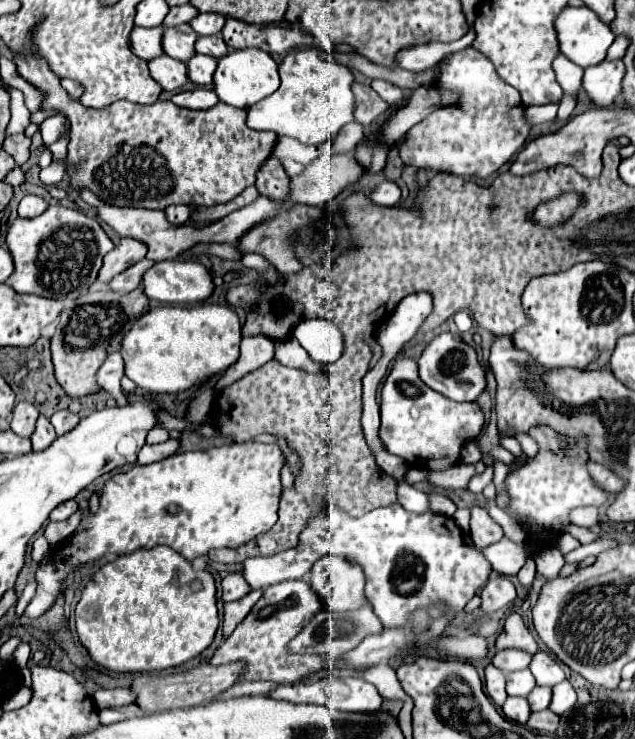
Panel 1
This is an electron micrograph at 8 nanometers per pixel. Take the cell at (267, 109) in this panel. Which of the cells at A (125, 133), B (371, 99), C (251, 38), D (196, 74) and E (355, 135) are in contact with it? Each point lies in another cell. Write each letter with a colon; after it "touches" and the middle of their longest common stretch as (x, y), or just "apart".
A: touches (257, 130)
B: touches (354, 100)
C: touches (298, 47)
D: apart
E: touches (343, 127)

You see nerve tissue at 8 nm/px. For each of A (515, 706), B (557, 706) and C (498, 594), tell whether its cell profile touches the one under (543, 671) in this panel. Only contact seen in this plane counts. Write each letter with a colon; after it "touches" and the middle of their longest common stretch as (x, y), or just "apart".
A: apart
B: touches (558, 682)
C: apart

